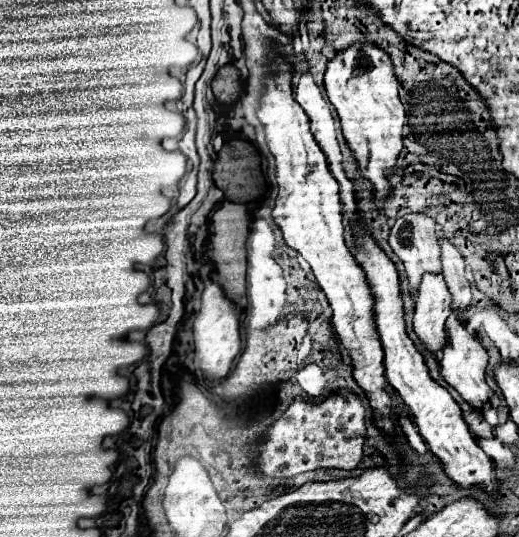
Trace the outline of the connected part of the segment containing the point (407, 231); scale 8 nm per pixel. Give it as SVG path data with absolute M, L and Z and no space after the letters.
M411 212L411 214L405 214L403 218L397 218L391 232L389 232L389 244L391 244L393 252L405 264L413 296L415 296L415 290L419 286L419 278L425 272L441 272L439 246L435 242L435 232L437 232L437 222L435 222L433 216L429 216L425 212Z

